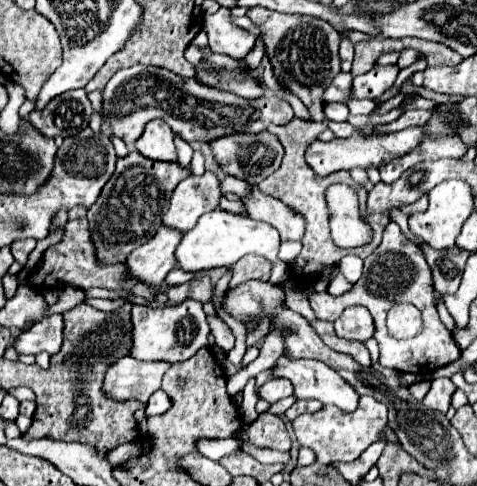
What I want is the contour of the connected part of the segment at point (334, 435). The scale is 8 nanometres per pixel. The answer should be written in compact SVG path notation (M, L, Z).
M362 396L356 412L342 412L340 408L324 406L322 410L314 414L302 414L292 422L294 434L302 446L308 446L316 452L316 458L320 464L330 462L352 462L356 460L384 430L388 416L388 408L384 404L378 404L372 396Z

